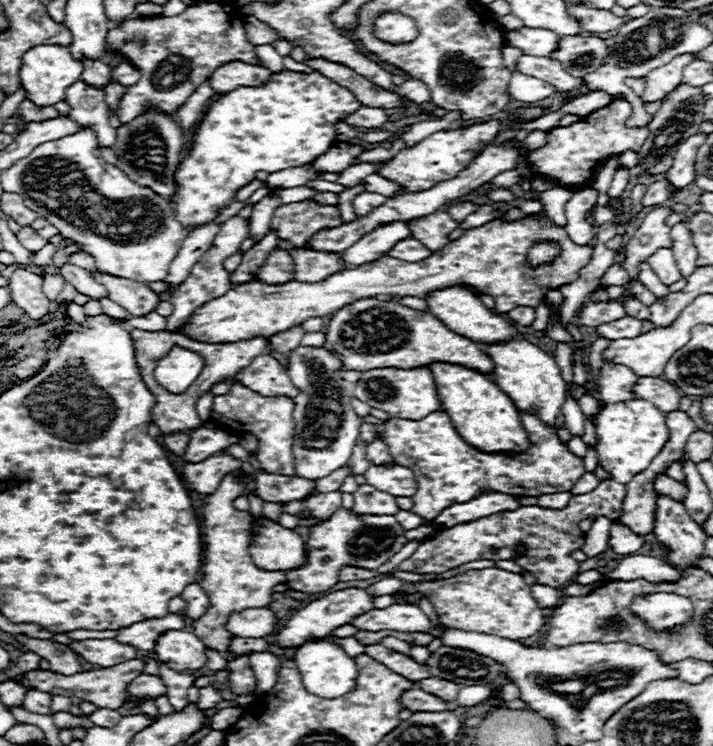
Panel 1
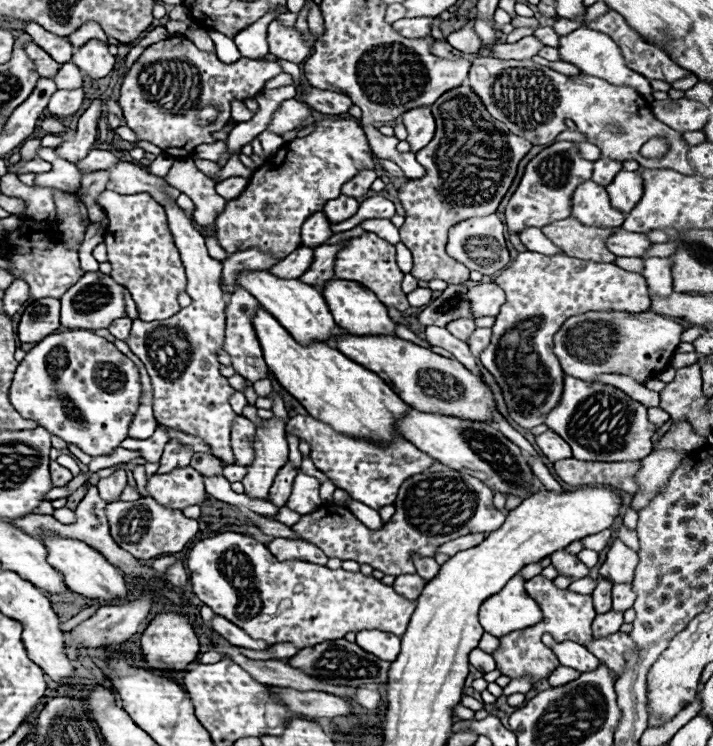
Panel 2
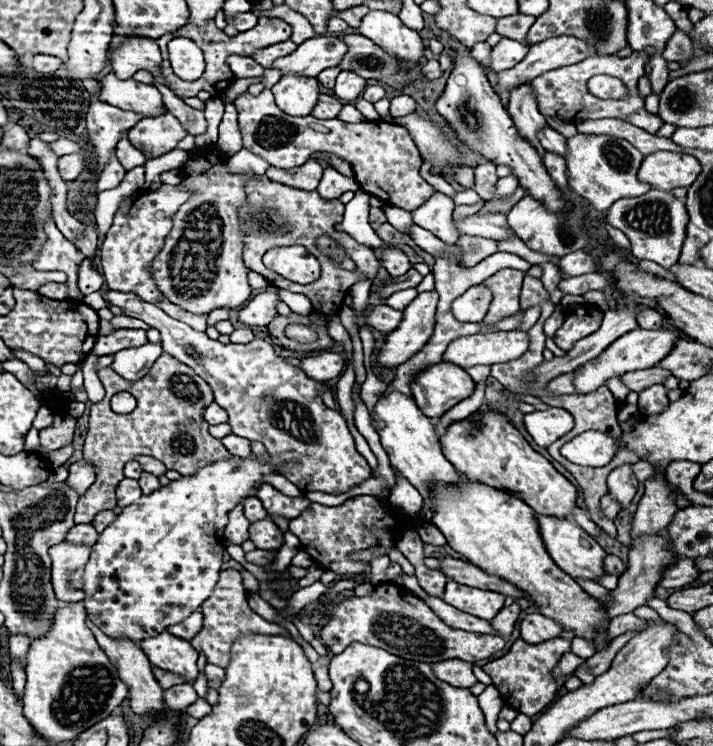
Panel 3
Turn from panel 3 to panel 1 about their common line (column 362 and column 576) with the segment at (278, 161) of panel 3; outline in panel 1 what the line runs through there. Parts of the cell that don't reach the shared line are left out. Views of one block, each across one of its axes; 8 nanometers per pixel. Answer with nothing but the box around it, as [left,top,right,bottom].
[528,100,650,190]

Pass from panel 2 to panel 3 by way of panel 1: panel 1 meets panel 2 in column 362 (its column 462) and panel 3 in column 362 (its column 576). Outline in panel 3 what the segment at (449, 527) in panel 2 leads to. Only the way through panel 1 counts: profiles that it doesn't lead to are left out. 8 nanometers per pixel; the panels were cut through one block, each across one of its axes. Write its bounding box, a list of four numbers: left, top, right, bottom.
[290,496,398,574]

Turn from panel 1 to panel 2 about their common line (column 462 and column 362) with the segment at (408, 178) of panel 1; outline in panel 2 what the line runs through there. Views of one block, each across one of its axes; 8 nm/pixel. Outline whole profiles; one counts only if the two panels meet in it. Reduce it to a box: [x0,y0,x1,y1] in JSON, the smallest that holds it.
[216,120,374,260]

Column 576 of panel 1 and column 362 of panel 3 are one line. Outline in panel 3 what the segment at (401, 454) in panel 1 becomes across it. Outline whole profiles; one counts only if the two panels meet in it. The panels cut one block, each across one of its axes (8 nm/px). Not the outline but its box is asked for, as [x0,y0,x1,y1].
[104,290,370,494]

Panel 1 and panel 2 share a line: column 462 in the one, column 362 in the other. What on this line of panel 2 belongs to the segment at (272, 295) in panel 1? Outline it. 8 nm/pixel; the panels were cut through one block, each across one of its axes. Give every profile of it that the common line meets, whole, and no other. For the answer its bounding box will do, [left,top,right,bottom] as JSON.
[334,232,410,312]

